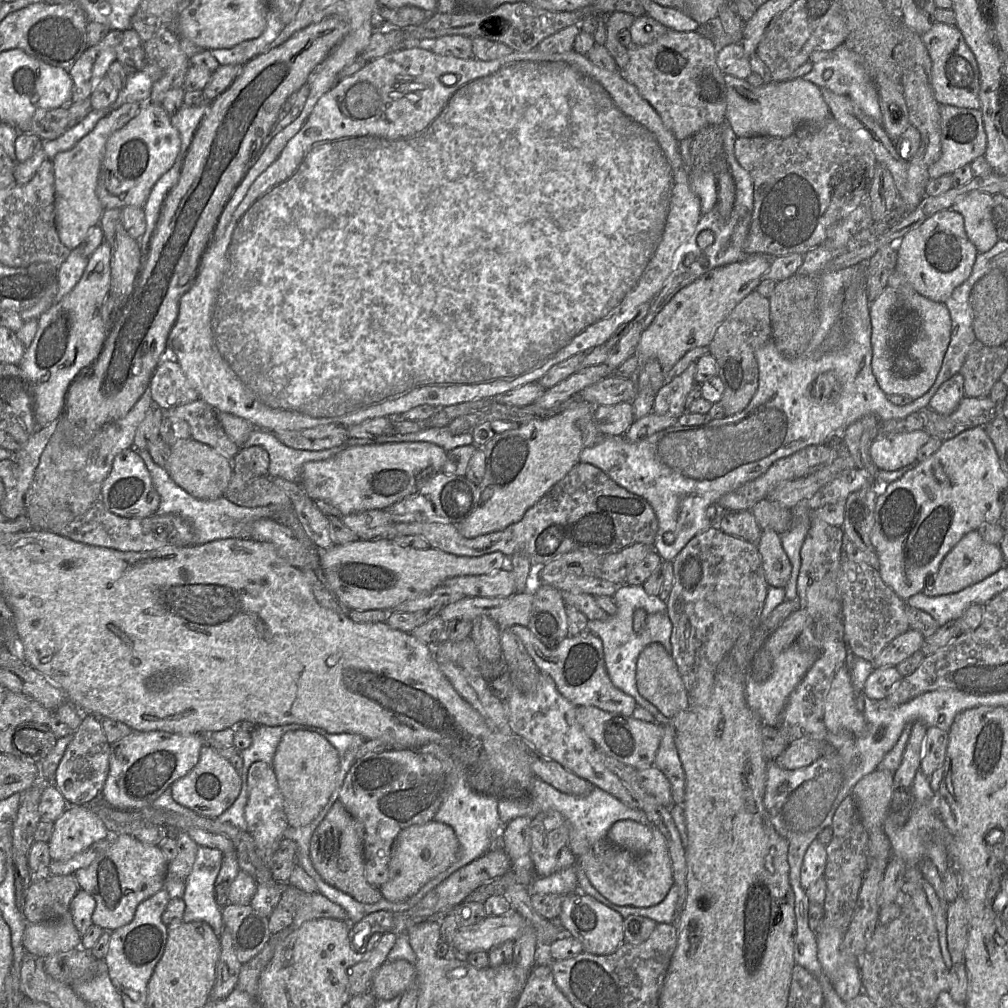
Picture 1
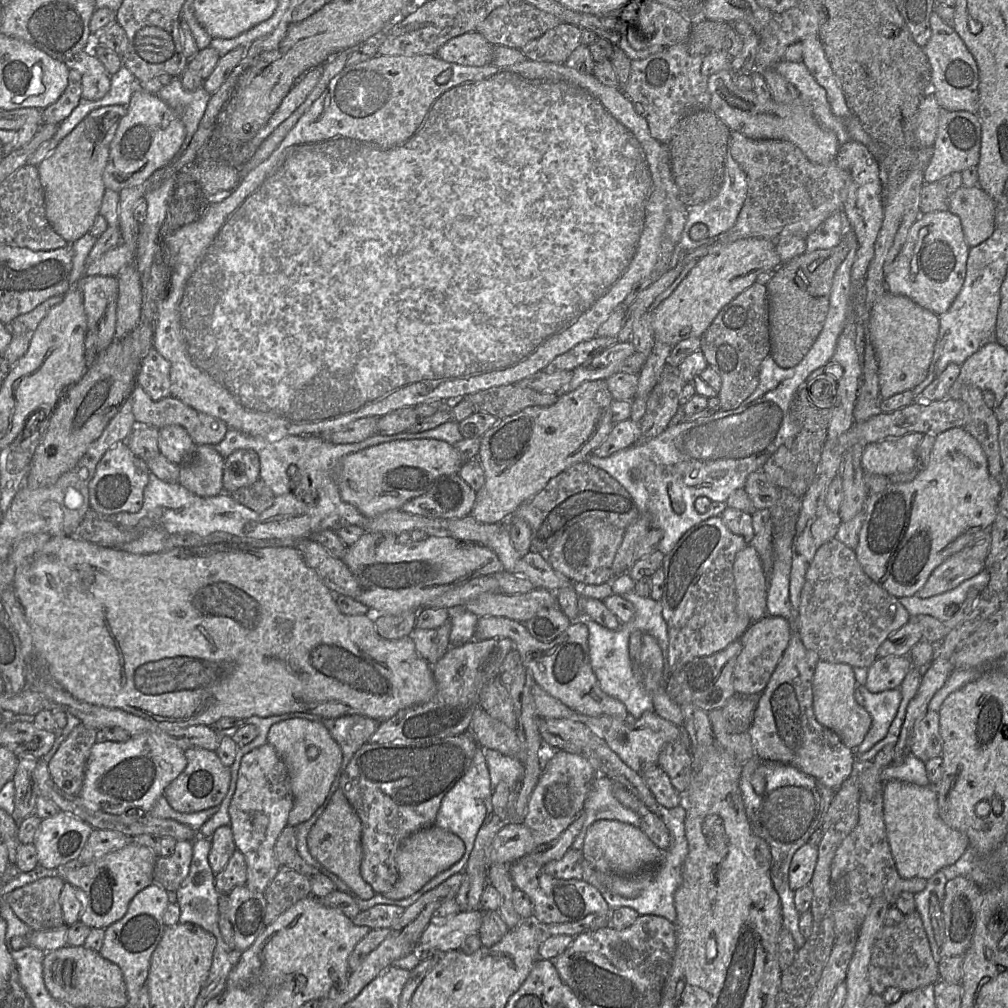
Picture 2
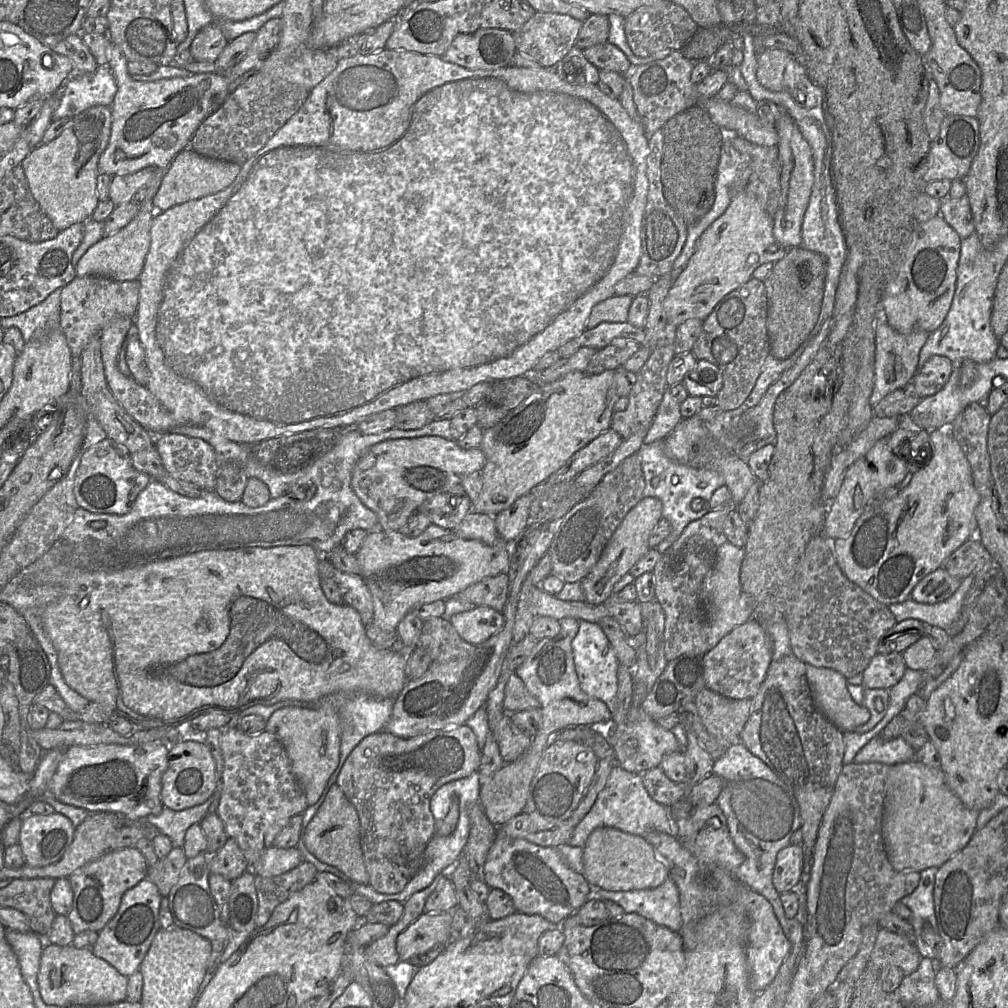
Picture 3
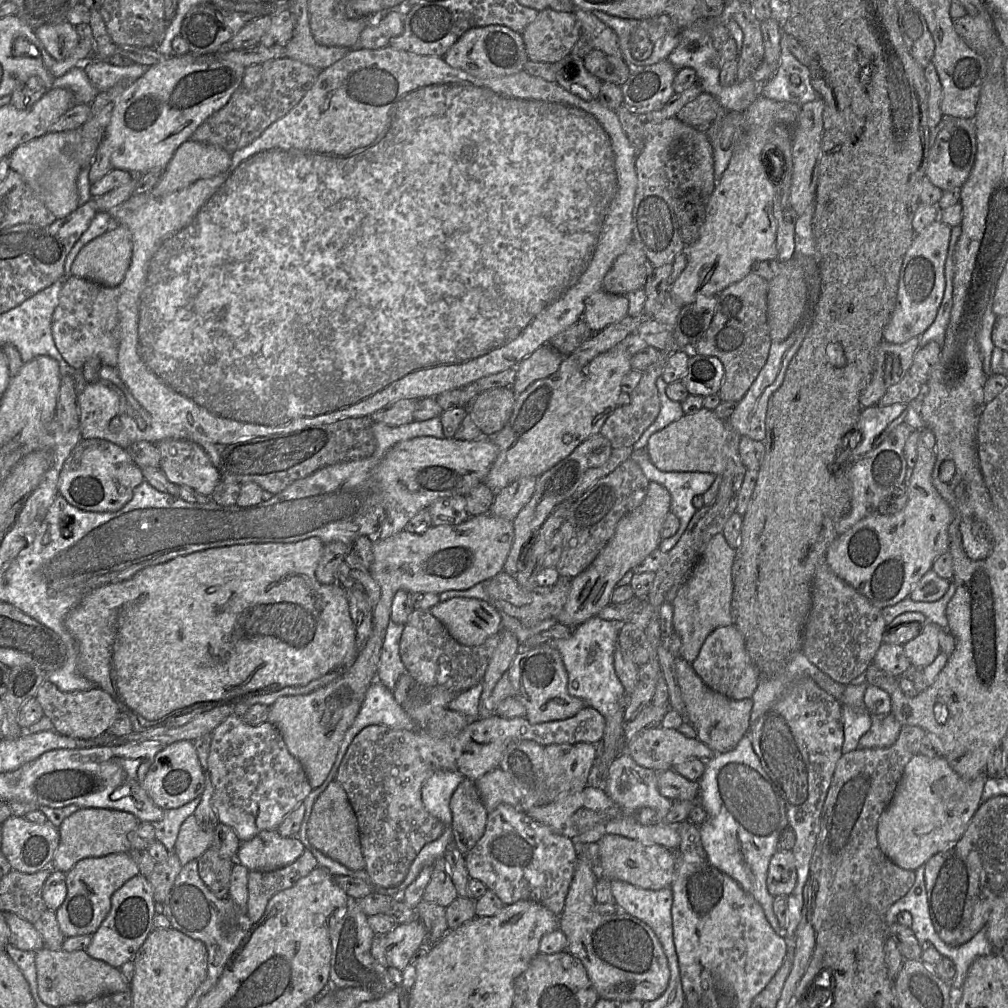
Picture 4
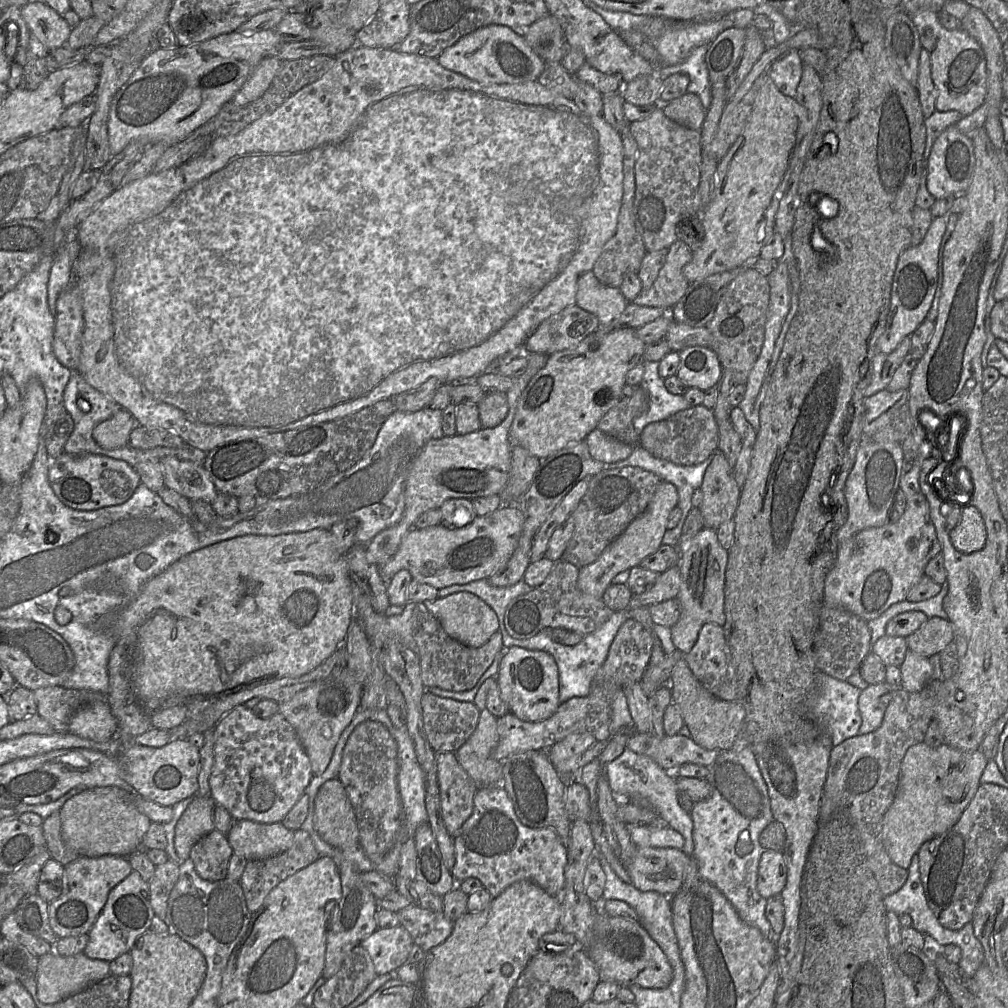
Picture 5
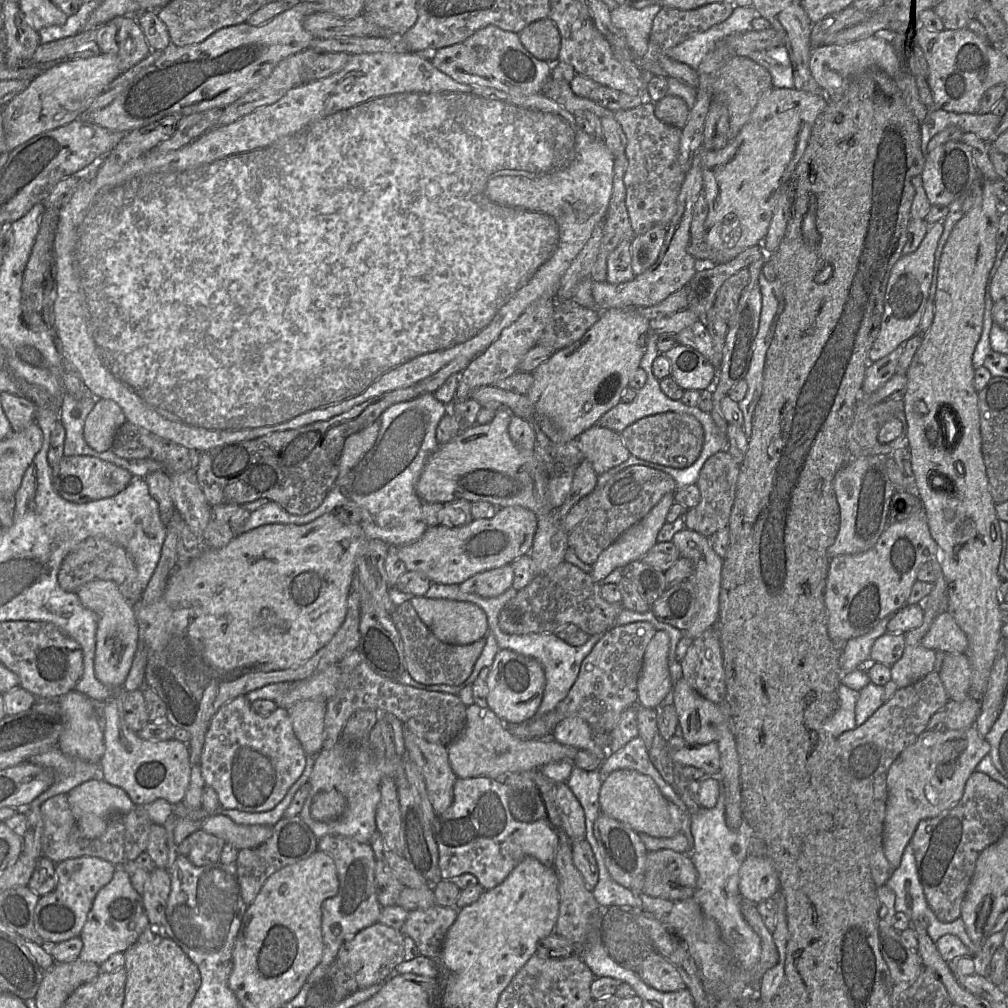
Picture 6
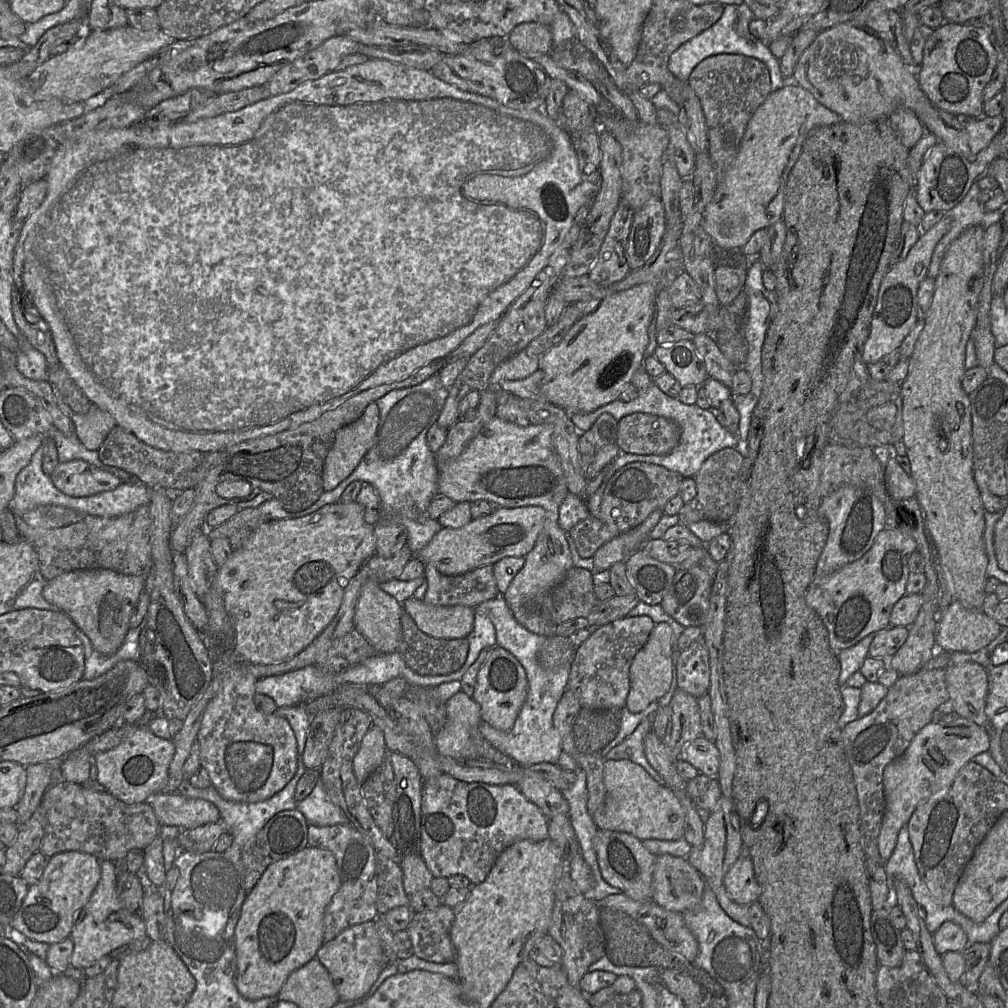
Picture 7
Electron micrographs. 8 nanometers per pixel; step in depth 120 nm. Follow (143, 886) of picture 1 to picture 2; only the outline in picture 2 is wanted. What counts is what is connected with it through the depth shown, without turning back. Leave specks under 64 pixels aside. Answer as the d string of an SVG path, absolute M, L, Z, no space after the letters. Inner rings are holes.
M130 842L86 865L61 874L65 882L84 893L84 905L79 921L92 928L106 929L127 912L130 901L154 882L153 874L158 858L150 848Z

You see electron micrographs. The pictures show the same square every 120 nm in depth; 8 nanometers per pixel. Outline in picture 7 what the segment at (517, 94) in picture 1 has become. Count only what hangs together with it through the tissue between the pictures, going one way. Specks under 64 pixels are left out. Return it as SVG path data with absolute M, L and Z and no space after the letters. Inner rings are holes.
M369 58L362 64L330 71L318 79L306 81L291 91L258 100L239 110L194 122L150 126L133 125L88 131L58 148L45 176L47 193L40 206L22 223L13 259L13 291L19 292L47 323L60 366L80 388L91 405L109 412L119 426L145 444L169 452L218 451L247 440L270 436L290 430L318 418L350 397L376 386L400 381L436 359L445 359L477 328L499 320L508 308L531 285L537 274L548 264L550 256L561 245L582 206L591 206L599 190L596 183L583 178L571 135L559 122L538 109L518 110L474 92L464 91L436 78L430 71L409 67L385 59ZM158 416L163 424L149 417Z

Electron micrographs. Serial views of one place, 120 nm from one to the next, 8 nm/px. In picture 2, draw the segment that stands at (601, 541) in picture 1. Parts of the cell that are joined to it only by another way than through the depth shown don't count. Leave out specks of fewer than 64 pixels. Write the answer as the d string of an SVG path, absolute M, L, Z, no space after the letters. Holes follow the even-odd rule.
M582 461L550 479L539 493L525 500L512 517L529 524L531 551L546 555L569 527L586 518L597 518L625 530L639 515L632 496L616 479L606 471Z

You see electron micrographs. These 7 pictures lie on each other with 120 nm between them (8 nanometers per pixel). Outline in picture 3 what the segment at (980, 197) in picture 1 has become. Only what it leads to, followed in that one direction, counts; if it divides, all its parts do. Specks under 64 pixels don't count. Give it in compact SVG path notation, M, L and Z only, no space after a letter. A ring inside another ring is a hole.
M967 195L958 199L942 200L940 215L957 232L961 239L976 233Z

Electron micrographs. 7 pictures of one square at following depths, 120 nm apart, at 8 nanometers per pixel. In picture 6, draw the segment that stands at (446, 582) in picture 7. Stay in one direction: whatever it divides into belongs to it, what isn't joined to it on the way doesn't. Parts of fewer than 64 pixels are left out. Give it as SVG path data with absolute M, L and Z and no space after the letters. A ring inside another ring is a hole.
M509 564L475 574L460 583L459 588L464 593L491 598L499 596L511 588L513 578L514 572Z

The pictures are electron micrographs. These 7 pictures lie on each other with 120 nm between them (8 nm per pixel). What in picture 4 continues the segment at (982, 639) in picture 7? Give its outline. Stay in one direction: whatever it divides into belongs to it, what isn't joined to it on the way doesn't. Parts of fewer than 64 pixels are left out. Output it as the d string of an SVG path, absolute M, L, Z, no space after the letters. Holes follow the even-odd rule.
M926 622L921 633L903 647L912 666L924 669L940 653L939 634L944 630L938 625Z

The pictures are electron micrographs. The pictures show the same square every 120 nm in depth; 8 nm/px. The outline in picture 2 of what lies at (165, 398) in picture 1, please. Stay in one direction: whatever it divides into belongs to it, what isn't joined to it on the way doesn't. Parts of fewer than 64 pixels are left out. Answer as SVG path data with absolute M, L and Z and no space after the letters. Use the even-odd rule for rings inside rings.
M152 348L140 363L136 382L155 401L172 397L170 368L169 361Z

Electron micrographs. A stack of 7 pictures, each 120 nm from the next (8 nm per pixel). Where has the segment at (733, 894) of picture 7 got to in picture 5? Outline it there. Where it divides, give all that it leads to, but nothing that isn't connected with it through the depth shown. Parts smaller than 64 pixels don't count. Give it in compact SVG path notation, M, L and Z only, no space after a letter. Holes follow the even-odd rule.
M765 850L760 858L757 891L768 899L780 895L786 885L787 866L781 851Z

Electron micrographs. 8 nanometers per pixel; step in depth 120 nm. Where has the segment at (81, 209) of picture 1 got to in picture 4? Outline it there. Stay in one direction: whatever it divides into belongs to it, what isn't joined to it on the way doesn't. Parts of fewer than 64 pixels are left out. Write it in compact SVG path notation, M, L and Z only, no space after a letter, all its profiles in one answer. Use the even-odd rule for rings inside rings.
M80 128L48 132L16 147L9 155L9 166L24 178L56 219L64 218L79 206L77 179L82 170L78 161Z

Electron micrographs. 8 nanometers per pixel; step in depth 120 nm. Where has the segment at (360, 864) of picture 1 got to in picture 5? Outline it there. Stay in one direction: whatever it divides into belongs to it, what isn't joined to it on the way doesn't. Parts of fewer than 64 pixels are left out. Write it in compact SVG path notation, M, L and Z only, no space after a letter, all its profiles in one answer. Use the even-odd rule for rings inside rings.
M337 778L326 781L318 789L314 800L313 825L326 843L341 851L360 847L354 810Z

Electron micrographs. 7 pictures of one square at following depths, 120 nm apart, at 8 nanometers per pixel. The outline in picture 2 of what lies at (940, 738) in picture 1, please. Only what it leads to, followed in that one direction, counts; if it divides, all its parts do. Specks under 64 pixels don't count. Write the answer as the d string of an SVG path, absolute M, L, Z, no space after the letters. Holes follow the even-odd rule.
M927 710L925 716L917 721L911 733L910 753L926 763L940 757L943 740L939 729L938 712Z

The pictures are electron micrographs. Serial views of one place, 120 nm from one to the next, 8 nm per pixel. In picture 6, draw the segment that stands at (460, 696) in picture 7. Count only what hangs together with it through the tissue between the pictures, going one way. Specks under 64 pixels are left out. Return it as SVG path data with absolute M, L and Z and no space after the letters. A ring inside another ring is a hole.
M476 704L466 708L466 724L459 736L447 747L450 766L458 778L487 777L501 780L507 774L538 769L546 764L574 760L578 749L557 743L553 737L522 740L513 736L506 724L489 708Z

